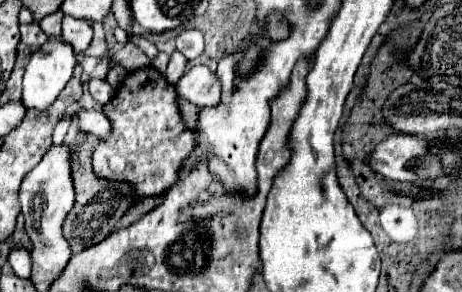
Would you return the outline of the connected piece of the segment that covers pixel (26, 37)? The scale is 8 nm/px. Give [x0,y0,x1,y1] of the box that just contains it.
[20,23,48,45]

